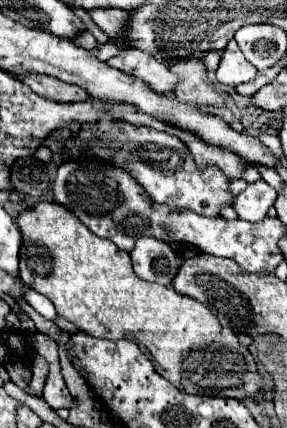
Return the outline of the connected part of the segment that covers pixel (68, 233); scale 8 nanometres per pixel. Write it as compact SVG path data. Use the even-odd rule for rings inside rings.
M37 203L33 209L19 215L17 225L23 233L19 277L29 289L45 295L55 305L59 317L71 321L77 329L91 337L135 341L147 353L155 371L183 393L233 399L245 399L249 395L255 397L261 393L263 377L257 371L257 363L231 329L223 327L203 303L177 295L171 287L139 279L131 269L129 253L117 249L115 243L93 235L71 211L65 211L65 207L57 203Z

